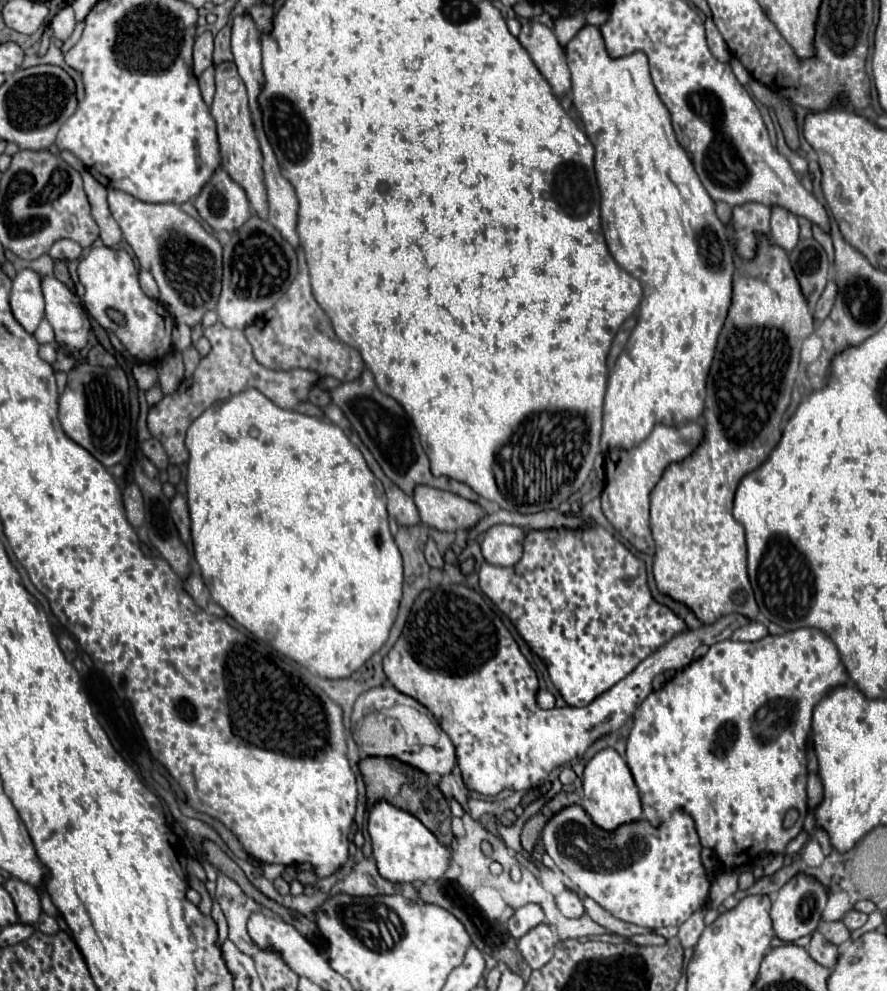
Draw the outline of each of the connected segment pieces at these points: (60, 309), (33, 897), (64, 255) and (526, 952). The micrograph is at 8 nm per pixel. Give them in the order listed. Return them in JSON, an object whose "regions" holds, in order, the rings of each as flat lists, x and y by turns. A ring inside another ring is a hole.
{"regions":[[[42,277,42,293,46,299,46,319,54,327,56,343,68,351,82,349,90,335,90,321,80,299,56,277]],[[8,879,4,883,4,889,10,893,10,897,16,905,18,921,24,925,36,925,38,917,42,913,38,891,30,883,24,883,20,879]],[[60,239,52,245,50,249,50,257,54,261,76,261,82,253,82,247,76,243,76,241,70,241,70,239]],[[540,923,518,939,518,951,532,969,544,967,554,955,554,937,548,925]]]}

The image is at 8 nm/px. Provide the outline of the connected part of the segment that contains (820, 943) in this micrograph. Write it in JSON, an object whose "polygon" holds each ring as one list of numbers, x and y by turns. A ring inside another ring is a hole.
{"polygon":[[820,931,812,933,812,939,810,939,810,945,806,947,806,951,816,963,820,963,828,969,834,969,834,963,838,957,838,947,832,945]]}

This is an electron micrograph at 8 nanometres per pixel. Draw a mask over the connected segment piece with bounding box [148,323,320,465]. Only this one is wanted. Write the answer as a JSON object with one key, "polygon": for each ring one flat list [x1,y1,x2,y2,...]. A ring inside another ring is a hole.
{"polygon":[[216,323,212,327,204,329,204,337,210,341,212,351,202,357,200,365,192,373,190,379,184,379,176,393,166,395,158,405,150,409,148,415,148,429,150,433,164,445,170,463,182,465,188,461,188,451,184,447,184,437,192,421,196,421,212,403,228,399,236,393,242,393,244,389,258,389,262,395,266,395,272,403,276,403,282,409,294,409,298,403,306,401,308,391,312,385,318,383,318,375,304,369,292,369,292,371,272,371,262,367,254,355,252,347,246,341,244,333,238,329,228,329,222,323]]}

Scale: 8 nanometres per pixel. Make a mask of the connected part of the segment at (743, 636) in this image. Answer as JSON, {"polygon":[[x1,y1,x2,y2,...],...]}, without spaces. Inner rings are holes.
{"polygon":[[750,621,744,627,738,627,732,635,734,641,760,641,768,635,768,627,760,621]]}

